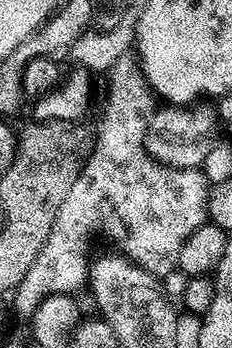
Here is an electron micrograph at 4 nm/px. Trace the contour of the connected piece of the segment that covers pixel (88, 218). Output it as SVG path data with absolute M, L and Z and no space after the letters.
M126 53L116 60L115 64L108 71L110 77L110 95L106 98L106 111L102 114L102 127L98 130L98 142L93 143L92 149L85 159L82 170L78 174L76 184L72 184L72 192L68 192L68 197L65 198L64 204L60 204L60 212L56 212L56 224L52 224L52 232L48 234L48 240L44 244L44 248L40 252L40 256L36 256L36 260L32 264L32 268L28 272L28 276L24 276L24 280L19 284L16 291L18 297L18 306L23 310L26 316L33 314L34 309L42 303L42 300L49 294L69 294L71 292L78 292L78 289L85 287L88 282L88 257L86 258L86 236L90 230L97 225L104 233L110 234L118 240L117 246L121 253L125 254L127 258L133 260L138 266L143 266L150 274L157 274L159 276L172 272L178 269L178 261L180 260L180 248L184 248L184 240L188 240L188 236L192 236L192 232L196 232L196 228L200 228L208 218L208 203L210 201L210 191L212 189L211 183L206 183L206 178L202 175L201 169L197 170L177 170L171 166L164 166L150 157L146 151L144 144L144 136L146 135L146 122L150 119L150 115L156 109L156 95L150 89L150 85L146 83L146 77L142 74L142 67L133 53Z

